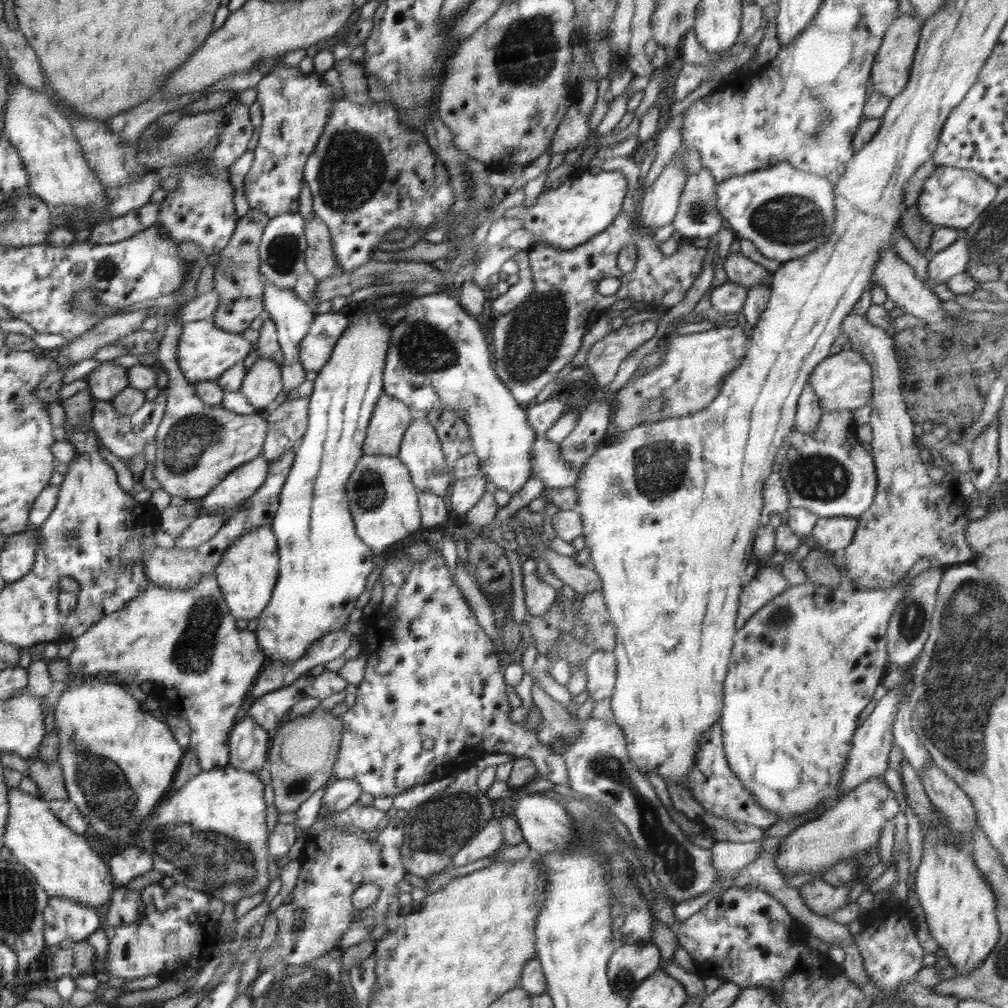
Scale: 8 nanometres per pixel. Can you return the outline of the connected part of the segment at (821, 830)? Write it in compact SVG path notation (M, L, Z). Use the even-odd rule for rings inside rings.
M883 775L861 782L817 819L810 820L781 840L775 865L782 874L818 873L837 862L851 860L856 852L866 851L878 843L884 822L900 812L894 791Z

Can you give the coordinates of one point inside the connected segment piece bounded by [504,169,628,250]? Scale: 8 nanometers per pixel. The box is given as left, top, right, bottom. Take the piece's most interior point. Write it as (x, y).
(580, 208)

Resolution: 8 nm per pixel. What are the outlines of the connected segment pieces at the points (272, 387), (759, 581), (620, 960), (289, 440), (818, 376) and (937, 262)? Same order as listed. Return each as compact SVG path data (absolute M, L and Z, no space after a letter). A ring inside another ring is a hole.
M259 357L247 370L243 386L239 391L252 406L265 409L283 390L281 367L278 361Z
M775 564L763 567L757 577L746 579L741 591L739 609L737 611L736 630L743 625L765 604L782 595L789 584L780 572L780 567Z
M654 942L619 943L607 962L607 975L613 990L624 999L661 966L661 957Z
M310 398L284 401L275 411L265 415L269 430L263 444L263 455L269 464L295 450L307 431Z
M842 351L829 355L824 361L814 368L809 376L816 396L819 396L819 405L824 411L839 411L848 409L855 411L857 408L870 404L873 391L873 370L868 361L855 351Z
M961 231L960 236L950 246L930 255L927 267L929 282L944 284L966 270L969 262L968 253L965 231Z

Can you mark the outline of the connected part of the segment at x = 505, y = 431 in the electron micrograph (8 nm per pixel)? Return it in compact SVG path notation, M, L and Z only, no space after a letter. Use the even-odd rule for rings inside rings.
M446 292L432 293L430 295L422 296L415 299L413 302L404 306L407 316L402 321L397 322L392 326L392 332L390 335L390 346L388 347L388 353L386 353L385 367L383 370L383 392L397 398L407 404L411 409L422 411L431 411L434 409L452 409L456 411L468 425L469 433L472 437L472 450L480 461L479 470L486 476L486 478L497 488L506 490L510 494L514 495L519 492L521 488L526 484L526 481L531 477L532 472L532 449L534 441L537 439L538 434L530 426L528 422L526 405L521 405L510 392L510 389L498 378L497 372L490 364L490 352L488 351L488 342L486 342L486 336L482 333L480 323L476 321L475 316L466 312L459 303L459 297L452 296Z

